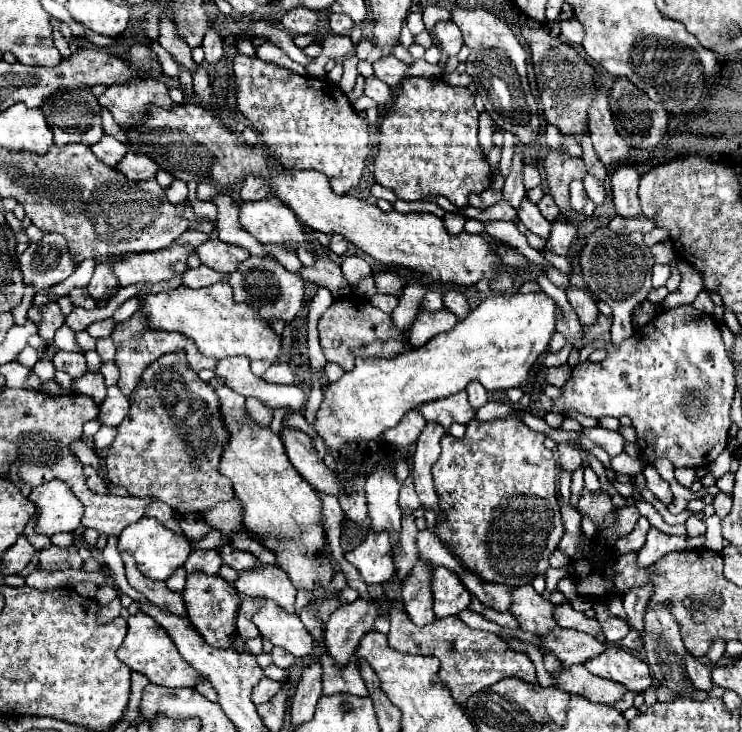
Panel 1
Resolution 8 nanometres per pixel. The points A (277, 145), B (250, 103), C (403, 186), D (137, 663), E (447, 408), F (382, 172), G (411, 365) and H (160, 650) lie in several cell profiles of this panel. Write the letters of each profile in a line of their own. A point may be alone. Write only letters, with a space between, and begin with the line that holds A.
A B
C F
D H
E
G

